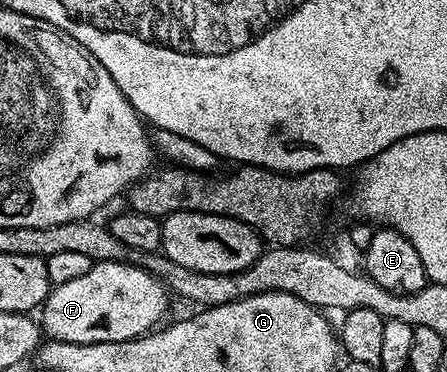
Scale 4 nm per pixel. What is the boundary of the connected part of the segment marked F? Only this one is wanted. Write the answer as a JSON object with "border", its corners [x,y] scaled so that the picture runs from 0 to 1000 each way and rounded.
{"border":[[[239,702],[237,707],[210,704],[204,723],[195,723],[195,734],[186,734],[186,745],[177,745],[177,755],[150,755],[141,766],[119,772],[112,780],[110,796],[103,798],[96,823],[87,836],[87,866],[96,882],[98,898],[112,911],[130,911],[132,917],[159,917],[161,922],[219,922],[221,917],[284,917],[286,911],[309,911],[315,901],[331,901],[362,866],[360,855],[369,847],[369,833],[378,825],[378,804],[383,806],[380,785],[374,780],[367,761],[358,750],[349,750],[336,728],[309,712],[304,704],[273,702]]]}

